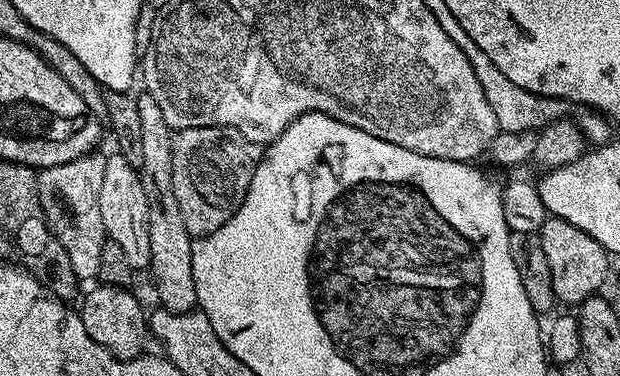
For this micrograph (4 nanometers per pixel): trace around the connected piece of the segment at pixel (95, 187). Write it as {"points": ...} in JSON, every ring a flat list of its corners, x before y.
{"points":[[95,151,56,167,37,170,38,198,42,213,51,231,60,239,60,247,68,251,68,263,80,279,97,278,100,271,100,251,108,240,100,219,100,186,104,180,106,157]]}

